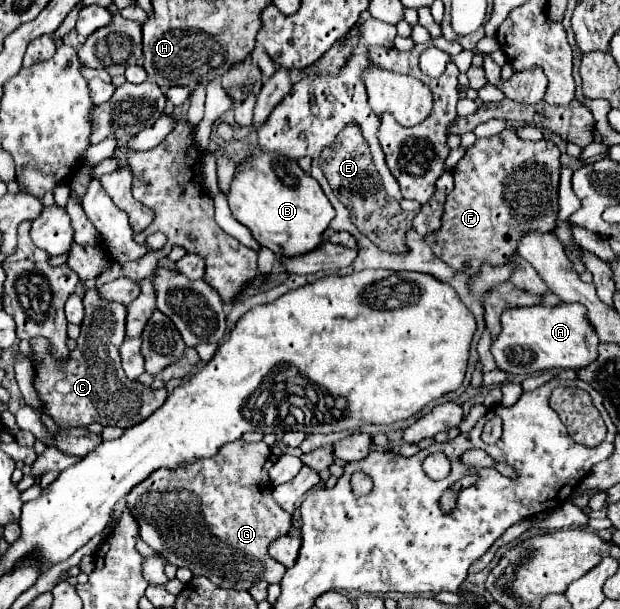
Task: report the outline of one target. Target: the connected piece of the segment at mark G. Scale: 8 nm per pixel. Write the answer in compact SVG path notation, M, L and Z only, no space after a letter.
M237 440L233 444L223 446L221 452L213 458L195 460L193 464L187 464L185 468L177 470L155 470L147 480L143 480L143 484L137 484L127 496L127 506L139 524L139 536L167 562L175 564L177 568L187 566L193 574L207 576L213 584L221 588L249 590L259 580L279 584L285 574L285 568L269 556L267 546L277 536L289 532L291 514L283 512L271 496L273 484L263 468L269 456L271 450L265 442Z

